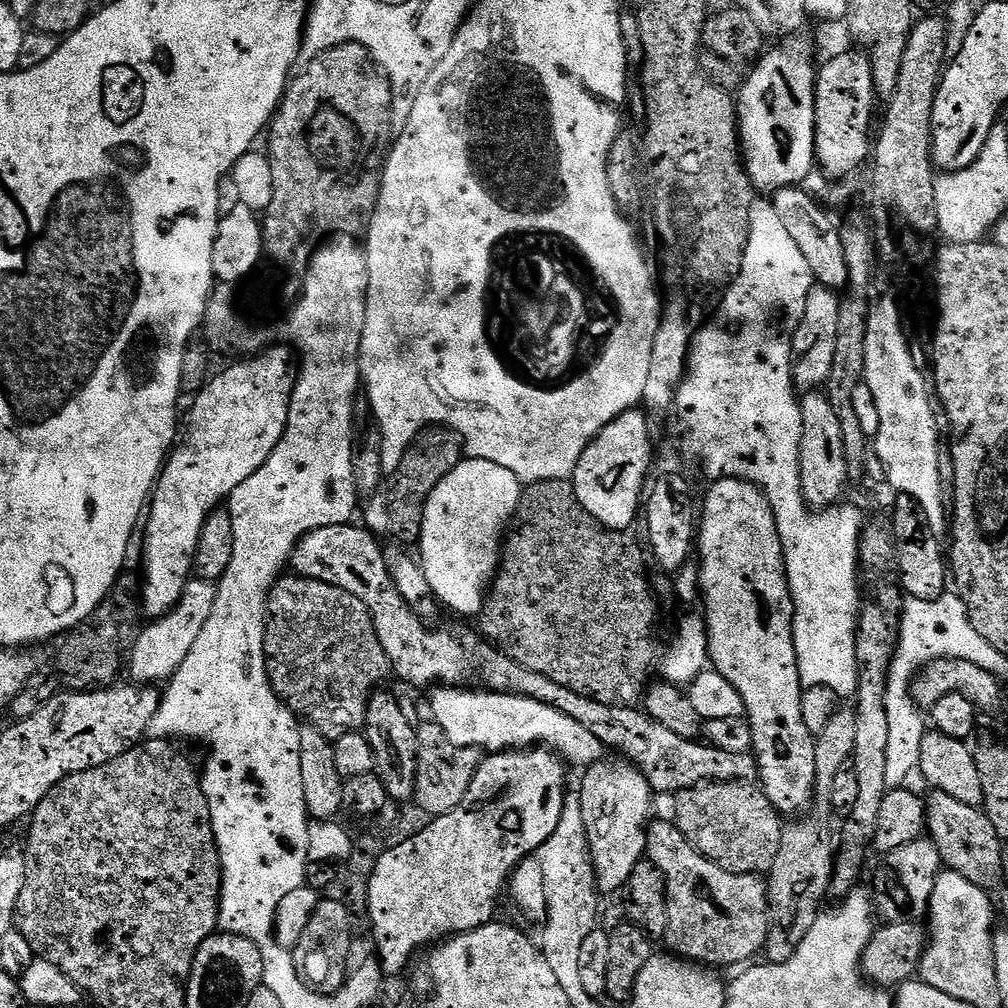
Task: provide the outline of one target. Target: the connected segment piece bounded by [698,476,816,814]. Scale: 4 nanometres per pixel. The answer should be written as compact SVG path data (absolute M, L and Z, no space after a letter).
M726 476L723 480L713 480L707 486L709 488L708 493L704 496L704 508L702 504L698 512L698 556L700 552L698 571L702 601L704 600L702 615L708 629L708 659L714 671L722 674L722 678L726 678L726 682L730 682L730 686L734 686L734 690L738 690L738 694L742 694L744 716L752 731L752 752L758 765L758 780L764 793L770 798L770 802L776 807L777 812L800 814L803 813L800 811L808 803L813 803L816 791L816 779L814 778L814 746L816 741L813 733L806 730L806 722L802 719L802 685L798 674L798 658L794 650L794 634L792 633L792 591L788 585L788 571L784 565L782 538L778 534L778 526L774 522L774 510L770 510L770 502L766 502L766 498L761 494L758 486L747 484L745 480L739 480L733 476Z

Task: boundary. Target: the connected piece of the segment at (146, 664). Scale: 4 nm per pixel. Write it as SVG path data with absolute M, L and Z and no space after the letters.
M189 579L180 601L165 616L153 619L149 623L152 625L148 629L145 627L137 635L132 655L126 665L130 676L132 672L131 679L137 685L156 686L175 676L178 666L186 662L186 654L190 654L190 646L194 646L202 626L206 626L206 618L210 618L210 610L214 610L215 597L216 584L213 581Z

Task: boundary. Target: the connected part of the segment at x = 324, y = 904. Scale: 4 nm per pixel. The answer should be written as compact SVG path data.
M321 899L314 910L310 922L306 922L306 930L302 930L302 938L294 949L296 972L309 988L322 993L323 996L334 996L348 978L347 952L352 946L354 918L348 912L343 899Z

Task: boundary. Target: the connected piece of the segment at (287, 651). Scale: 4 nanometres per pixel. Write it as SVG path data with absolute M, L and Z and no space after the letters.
M288 574L277 579L272 586L272 592L268 595L268 614L264 625L264 657L268 659L268 681L272 683L278 699L296 713L301 721L307 722L311 727L320 731L327 740L333 742L342 738L342 734L363 729L368 700L373 692L383 685L380 683L392 672L392 663L386 658L386 650L382 650L382 642L378 642L378 634L374 630L374 622L370 618L366 606L362 606L362 602L358 602L358 598L354 598L354 594L350 594L338 586L327 584L321 580L307 580L305 576L295 574Z

